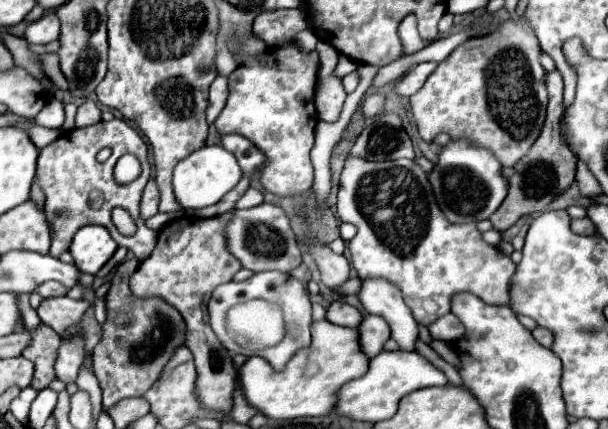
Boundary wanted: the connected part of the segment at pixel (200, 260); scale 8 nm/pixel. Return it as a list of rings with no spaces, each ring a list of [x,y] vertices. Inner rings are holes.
[[[234,210],[214,218],[190,218],[182,216],[170,220],[158,232],[158,244],[152,254],[140,262],[138,270],[130,276],[130,290],[136,298],[162,298],[170,306],[174,306],[186,324],[186,348],[194,354],[198,382],[196,392],[200,402],[212,410],[230,412],[232,392],[236,388],[236,368],[232,362],[232,354],[222,346],[208,324],[208,300],[218,284],[230,282],[234,274],[242,268],[240,260],[236,260],[228,250],[226,240],[226,224],[232,220]]]

